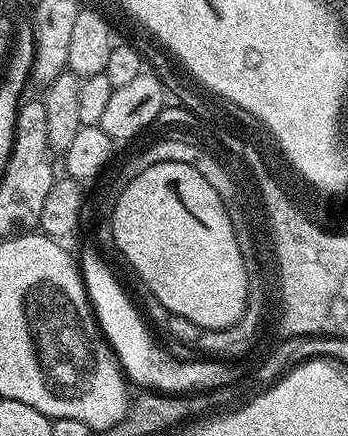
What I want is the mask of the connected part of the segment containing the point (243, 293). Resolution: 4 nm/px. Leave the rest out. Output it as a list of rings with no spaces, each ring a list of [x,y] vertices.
[[[162,161],[154,164],[150,168],[146,168],[140,176],[135,176],[130,180],[124,188],[122,188],[121,195],[118,196],[117,202],[114,204],[112,226],[113,226],[113,240],[115,249],[120,249],[120,254],[126,261],[132,265],[132,270],[137,275],[135,276],[139,281],[144,282],[146,288],[150,290],[158,300],[162,302],[172,313],[178,316],[184,316],[187,320],[193,321],[194,324],[200,326],[202,329],[228,329],[234,323],[239,321],[243,316],[244,310],[247,308],[247,292],[250,281],[249,263],[244,262],[242,252],[239,251],[238,240],[235,239],[234,226],[231,224],[232,214],[225,199],[218,196],[218,192],[210,188],[210,184],[206,182],[189,164],[182,163],[168,163]]]

